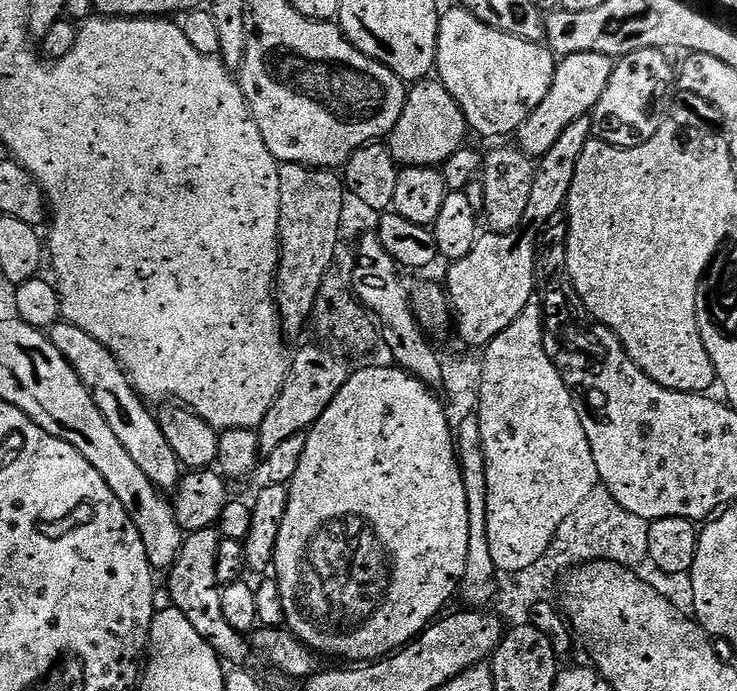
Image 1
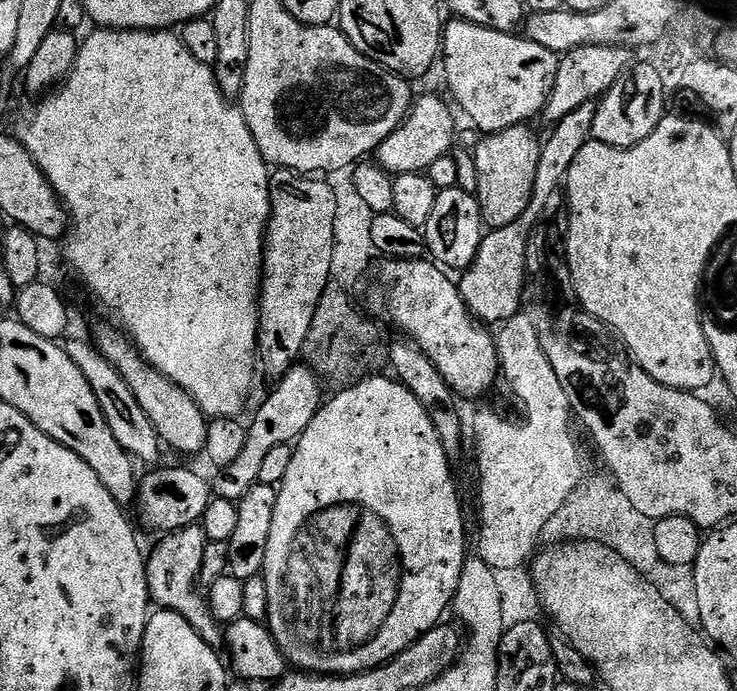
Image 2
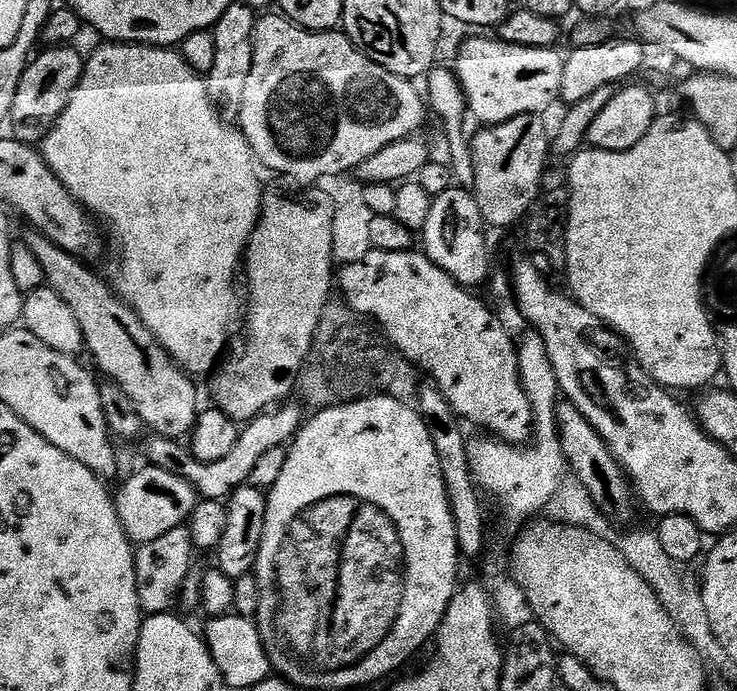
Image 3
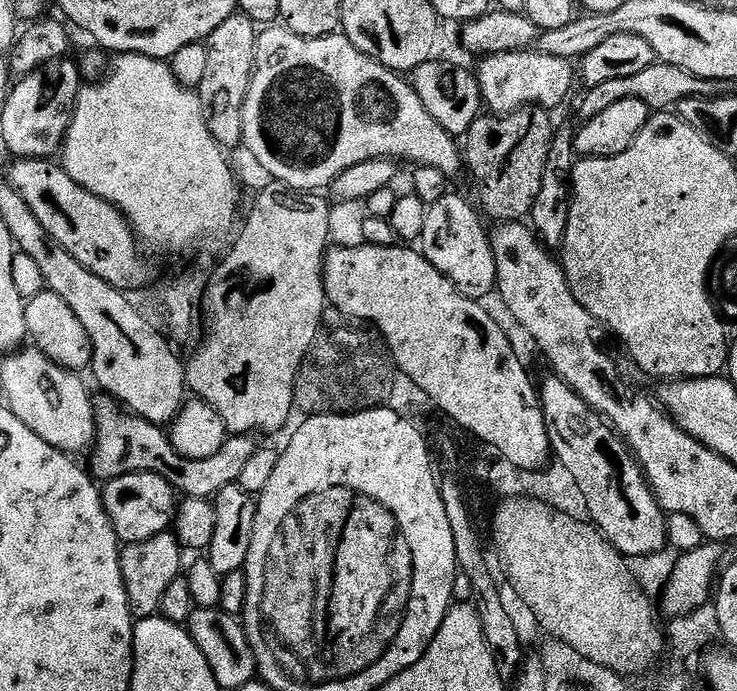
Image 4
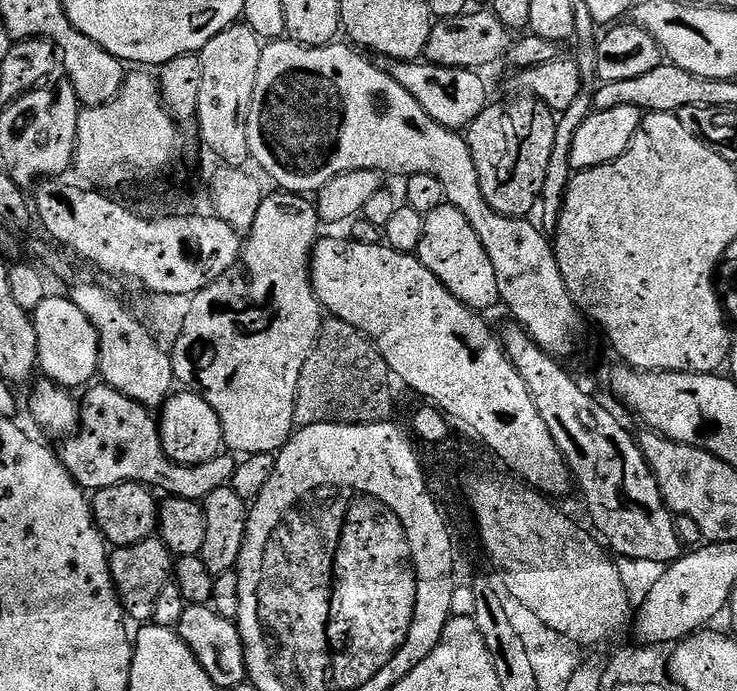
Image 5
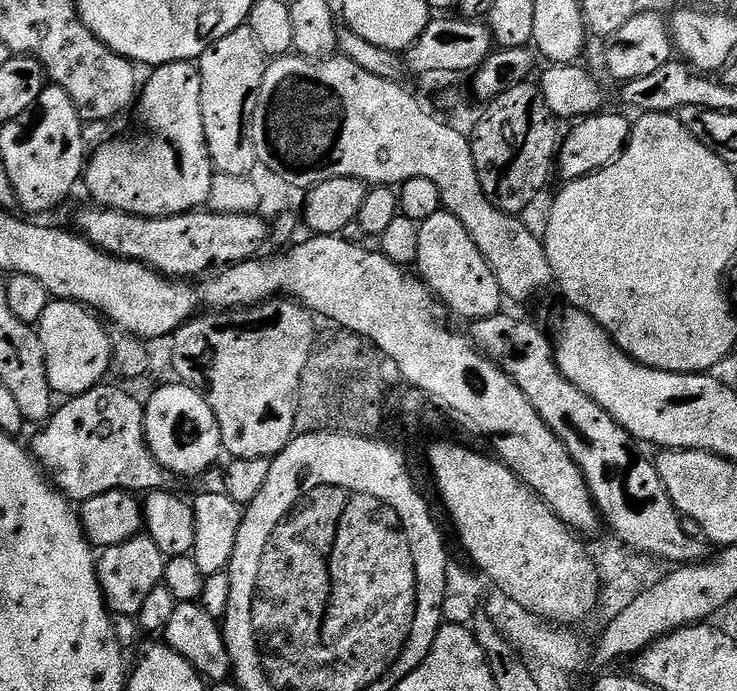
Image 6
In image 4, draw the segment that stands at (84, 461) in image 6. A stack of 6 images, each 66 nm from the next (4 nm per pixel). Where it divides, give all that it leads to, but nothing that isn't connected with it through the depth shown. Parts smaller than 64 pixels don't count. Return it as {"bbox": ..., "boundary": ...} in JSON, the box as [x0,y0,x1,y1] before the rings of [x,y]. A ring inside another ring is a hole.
{"bbox":[90,395,258,500],"boundary":[[[97,395],[92,401],[92,410],[96,423],[96,439],[90,449],[91,471],[104,482],[127,472],[158,474],[158,478],[164,478],[181,497],[212,500],[226,486],[239,481],[246,461],[258,447],[257,441],[252,441],[255,439],[251,435],[229,435],[218,454],[210,454],[210,458],[191,460],[174,450],[169,433],[161,425],[151,424],[140,416],[131,415],[127,408],[117,404],[111,396]]]}

